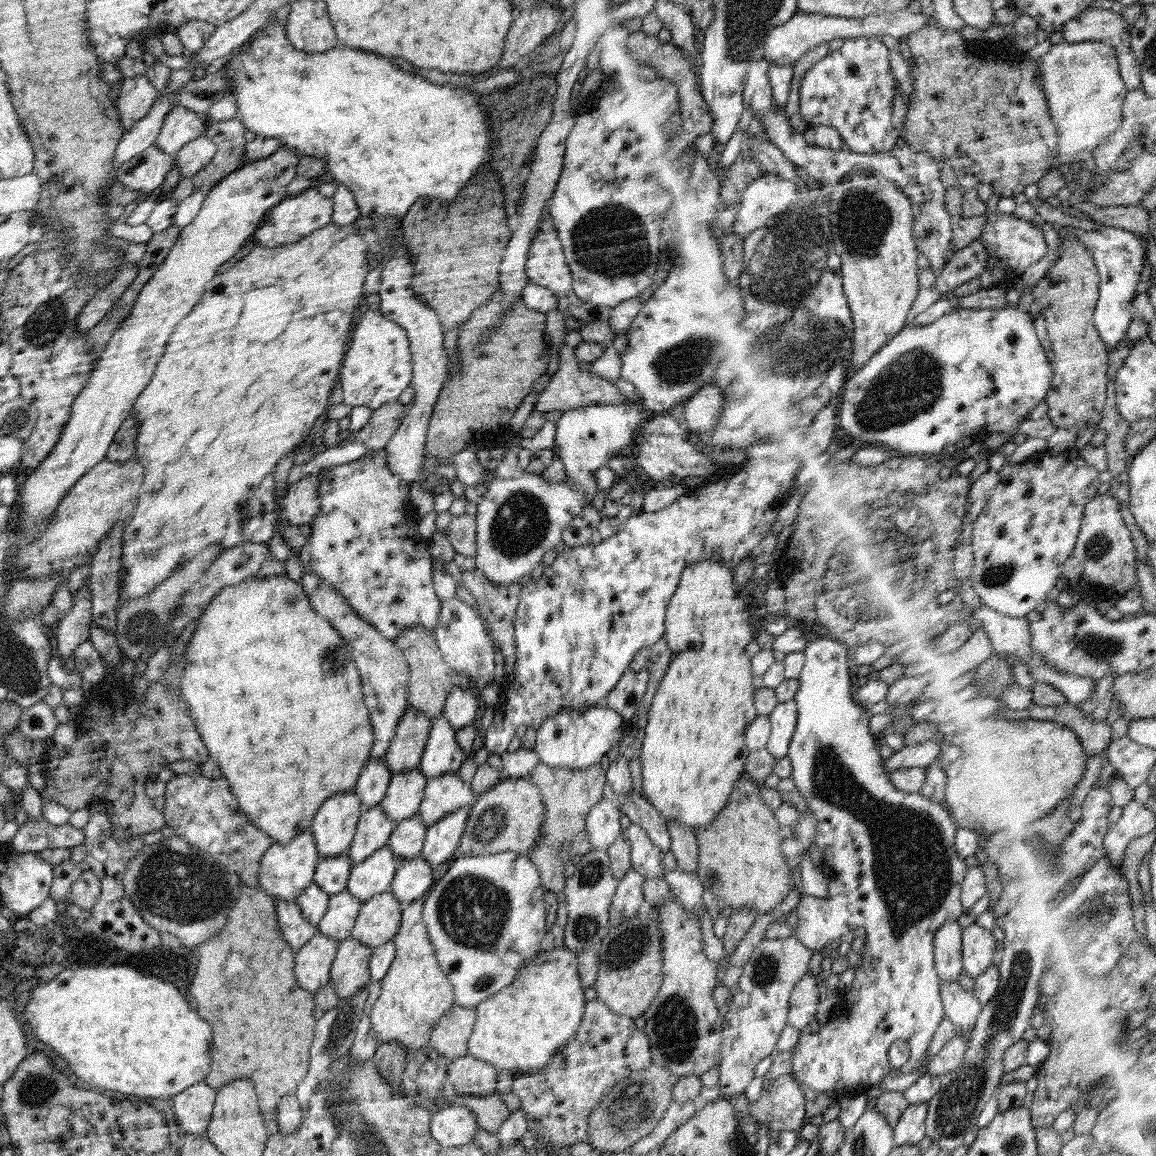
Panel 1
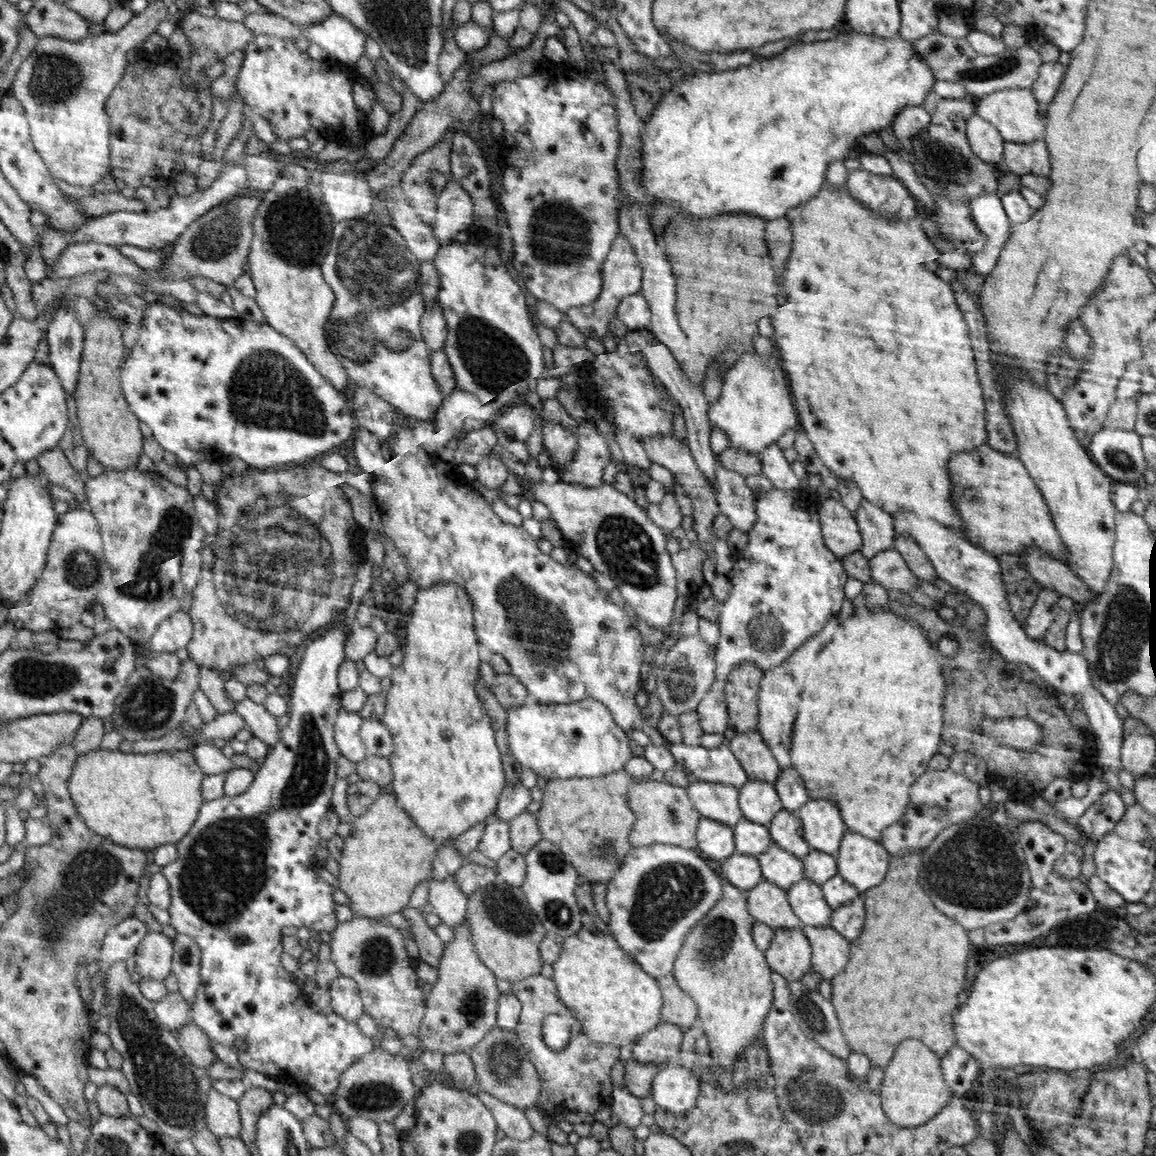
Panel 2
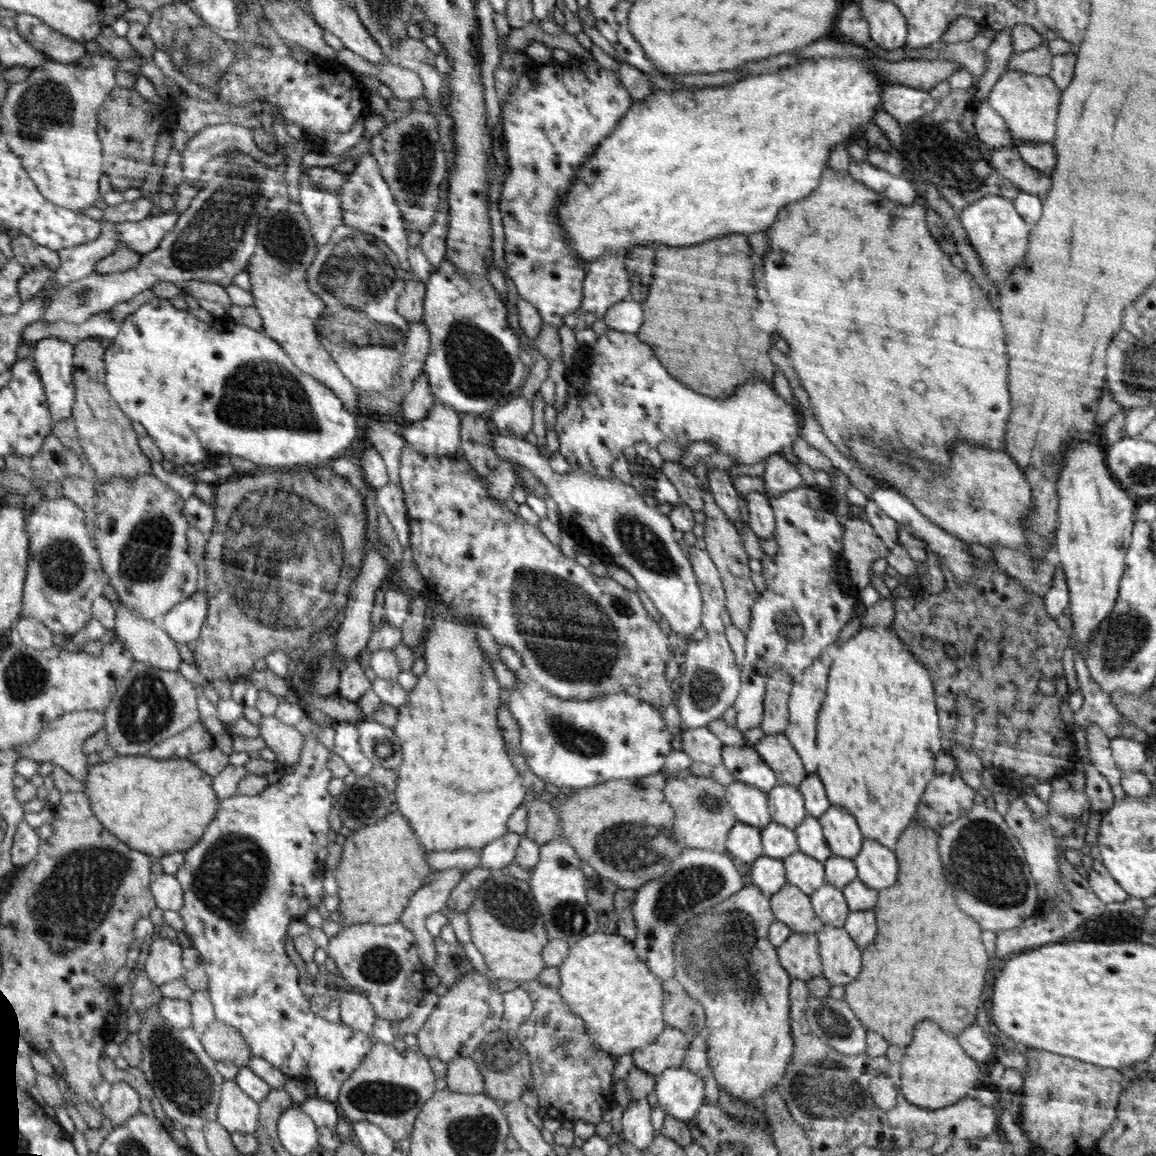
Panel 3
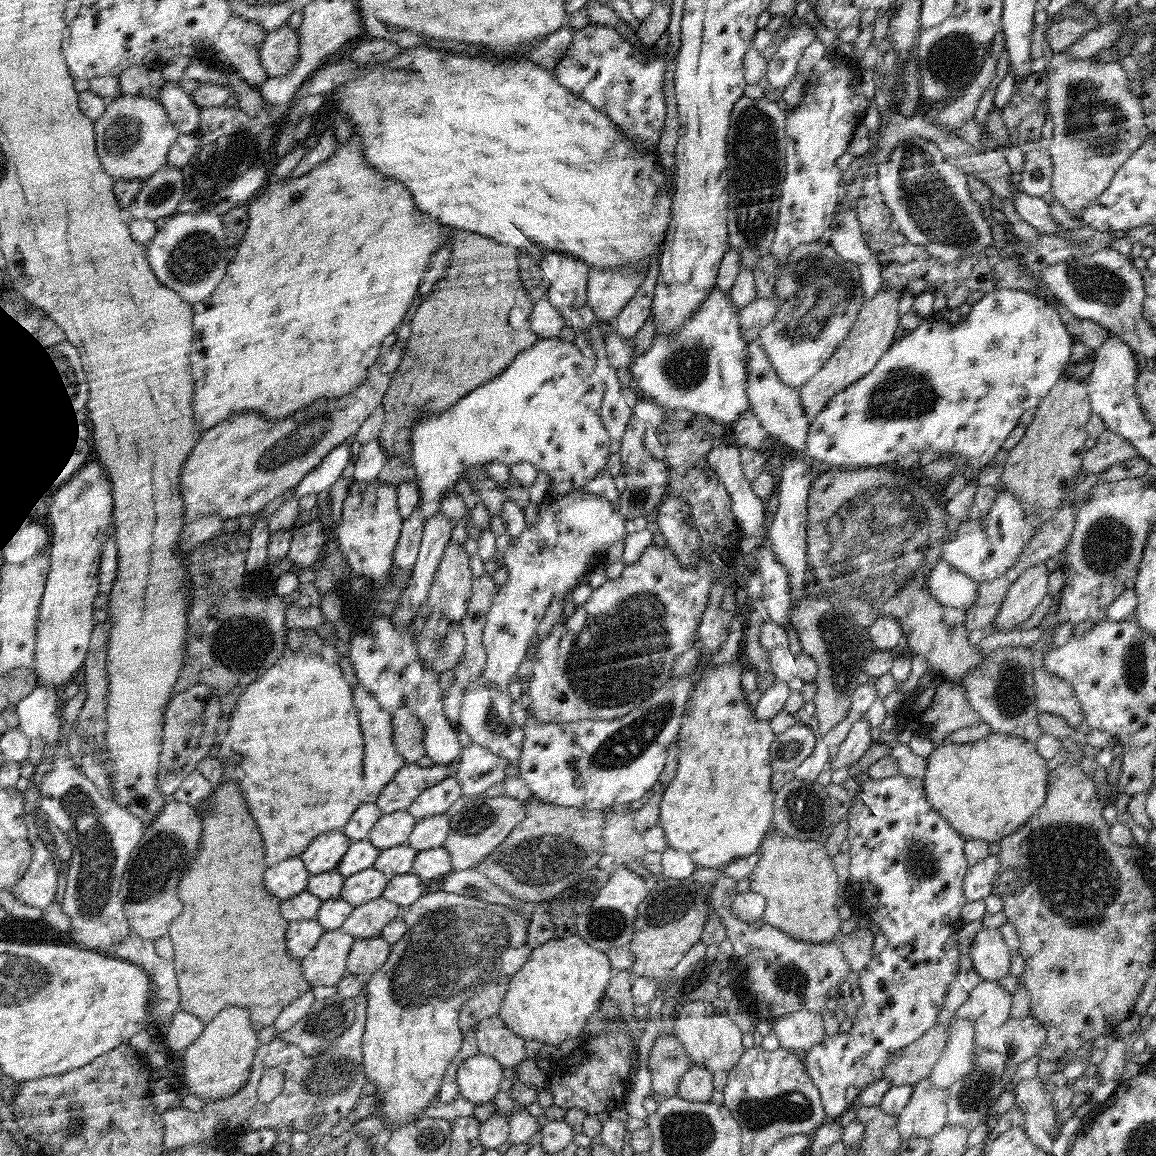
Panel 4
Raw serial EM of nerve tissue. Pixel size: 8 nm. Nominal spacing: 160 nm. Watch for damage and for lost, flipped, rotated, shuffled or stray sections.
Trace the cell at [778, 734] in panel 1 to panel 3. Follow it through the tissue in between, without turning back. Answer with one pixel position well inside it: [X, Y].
[346, 745]

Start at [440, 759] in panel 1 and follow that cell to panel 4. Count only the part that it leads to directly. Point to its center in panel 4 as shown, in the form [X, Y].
[433, 803]

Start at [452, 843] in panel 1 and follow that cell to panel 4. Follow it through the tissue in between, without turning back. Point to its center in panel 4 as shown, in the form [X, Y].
[431, 862]

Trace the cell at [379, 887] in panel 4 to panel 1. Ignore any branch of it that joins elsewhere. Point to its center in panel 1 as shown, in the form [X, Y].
[374, 876]

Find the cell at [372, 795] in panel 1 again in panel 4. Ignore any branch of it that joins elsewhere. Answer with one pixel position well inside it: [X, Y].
[366, 815]

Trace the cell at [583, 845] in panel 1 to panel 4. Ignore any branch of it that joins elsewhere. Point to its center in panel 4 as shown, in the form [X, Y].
[569, 839]

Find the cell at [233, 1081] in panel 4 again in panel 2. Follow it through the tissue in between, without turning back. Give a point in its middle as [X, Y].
[913, 1090]

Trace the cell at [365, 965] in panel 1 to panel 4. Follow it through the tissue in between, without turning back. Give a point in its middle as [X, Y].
[369, 953]

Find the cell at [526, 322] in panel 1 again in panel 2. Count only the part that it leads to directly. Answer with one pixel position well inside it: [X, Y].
[666, 451]

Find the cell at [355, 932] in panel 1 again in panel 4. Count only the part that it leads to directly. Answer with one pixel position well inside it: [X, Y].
[367, 921]

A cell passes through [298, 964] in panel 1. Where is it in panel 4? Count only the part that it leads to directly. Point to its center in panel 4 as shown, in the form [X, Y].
[325, 967]

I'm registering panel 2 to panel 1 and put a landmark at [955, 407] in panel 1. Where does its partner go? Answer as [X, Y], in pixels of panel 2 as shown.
[231, 413]

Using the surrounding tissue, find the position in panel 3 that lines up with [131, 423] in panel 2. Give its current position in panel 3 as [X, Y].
[124, 413]

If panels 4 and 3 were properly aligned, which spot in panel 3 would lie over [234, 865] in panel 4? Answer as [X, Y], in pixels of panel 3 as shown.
[920, 861]

